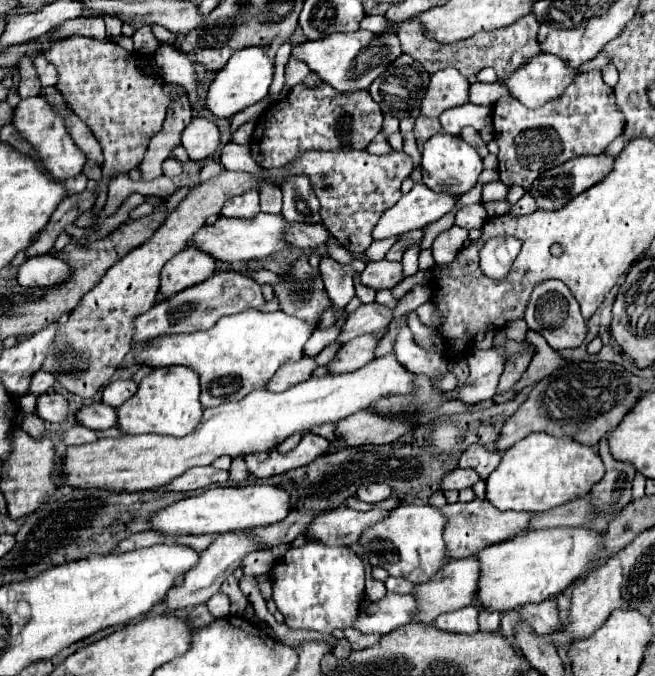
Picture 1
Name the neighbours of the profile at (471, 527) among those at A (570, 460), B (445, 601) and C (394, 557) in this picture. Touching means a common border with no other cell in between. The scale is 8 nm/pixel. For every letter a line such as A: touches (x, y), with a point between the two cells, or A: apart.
A: touches (507, 509)
B: touches (462, 557)
C: touches (443, 533)

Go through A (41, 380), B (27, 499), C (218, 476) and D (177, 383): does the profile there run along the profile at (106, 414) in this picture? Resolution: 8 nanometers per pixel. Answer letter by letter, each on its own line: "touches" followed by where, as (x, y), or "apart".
A: apart
B: apart
C: apart
D: touches (117, 417)

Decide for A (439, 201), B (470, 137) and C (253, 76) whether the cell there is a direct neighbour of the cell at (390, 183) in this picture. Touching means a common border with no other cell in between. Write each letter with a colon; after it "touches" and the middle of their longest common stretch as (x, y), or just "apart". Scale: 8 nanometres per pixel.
A: touches (380, 218)
B: apart
C: apart

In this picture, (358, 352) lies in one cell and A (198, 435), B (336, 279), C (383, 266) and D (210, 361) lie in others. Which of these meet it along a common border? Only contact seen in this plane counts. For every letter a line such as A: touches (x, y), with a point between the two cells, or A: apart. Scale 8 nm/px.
A: touches (352, 370)
B: apart
C: apart
D: apart

